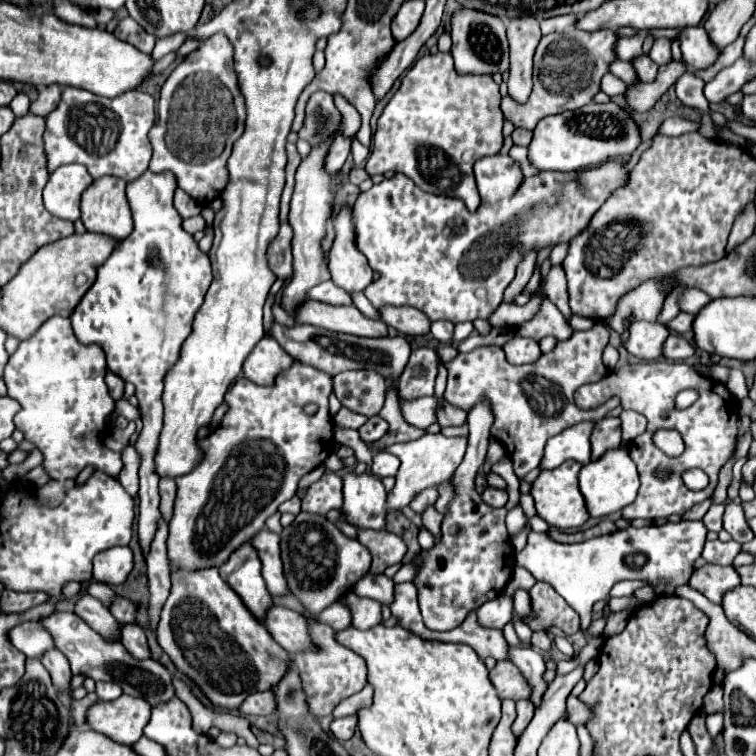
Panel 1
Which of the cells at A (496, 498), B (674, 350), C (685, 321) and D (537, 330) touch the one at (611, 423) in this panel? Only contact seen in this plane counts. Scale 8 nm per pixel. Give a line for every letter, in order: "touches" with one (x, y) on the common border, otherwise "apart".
A: apart
B: apart
C: apart
D: apart

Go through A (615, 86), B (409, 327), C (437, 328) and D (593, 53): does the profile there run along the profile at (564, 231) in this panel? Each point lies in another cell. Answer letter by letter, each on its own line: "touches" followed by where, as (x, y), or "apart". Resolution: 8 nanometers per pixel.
A: apart
B: touches (408, 305)
C: touches (444, 319)
D: apart

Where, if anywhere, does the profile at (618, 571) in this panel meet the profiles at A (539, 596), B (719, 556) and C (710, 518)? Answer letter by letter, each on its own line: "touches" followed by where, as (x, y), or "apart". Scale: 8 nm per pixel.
A: touches (563, 599)
B: touches (703, 547)
C: touches (704, 525)

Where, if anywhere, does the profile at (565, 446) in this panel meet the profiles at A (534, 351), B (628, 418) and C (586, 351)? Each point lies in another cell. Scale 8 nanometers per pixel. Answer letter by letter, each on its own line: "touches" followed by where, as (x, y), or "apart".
A: apart
B: apart
C: touches (559, 433)

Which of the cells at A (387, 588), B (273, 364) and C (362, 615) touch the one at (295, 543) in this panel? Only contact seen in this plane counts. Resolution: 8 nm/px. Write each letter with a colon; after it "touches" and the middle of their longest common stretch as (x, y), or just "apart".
A: touches (358, 579)
B: apart
C: touches (344, 595)

